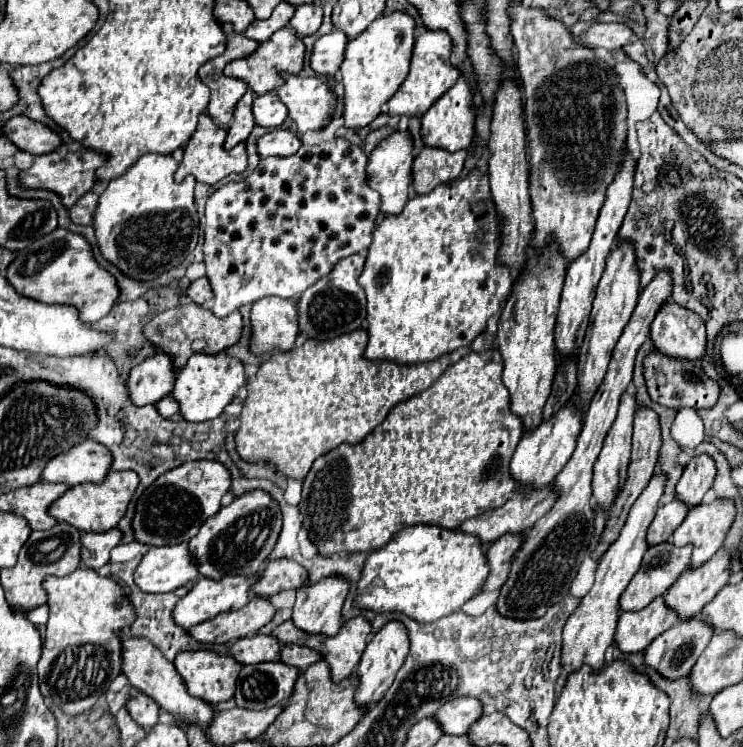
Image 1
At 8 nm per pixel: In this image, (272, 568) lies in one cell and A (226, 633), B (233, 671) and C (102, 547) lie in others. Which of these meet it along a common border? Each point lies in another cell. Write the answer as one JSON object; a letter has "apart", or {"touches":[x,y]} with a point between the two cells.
{"A":{"touches":[259,596]},"B":"apart","C":"apart"}

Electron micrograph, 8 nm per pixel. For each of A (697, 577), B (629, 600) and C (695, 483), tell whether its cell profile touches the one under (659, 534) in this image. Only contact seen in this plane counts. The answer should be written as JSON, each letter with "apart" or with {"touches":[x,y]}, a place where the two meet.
{"A":"apart","B":{"touches":[659,543]},"C":{"touches":[682,502]}}

